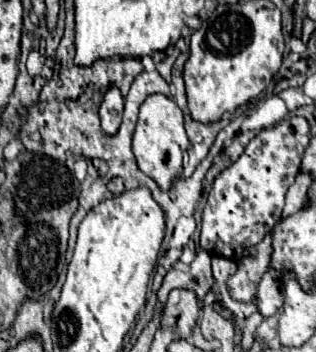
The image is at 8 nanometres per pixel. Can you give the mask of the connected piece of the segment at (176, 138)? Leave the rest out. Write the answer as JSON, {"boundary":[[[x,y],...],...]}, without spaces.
{"boundary":[[[151,94],[141,106],[137,128],[133,134],[133,152],[139,168],[145,174],[149,174],[163,190],[167,190],[171,182],[181,176],[181,158],[183,158],[183,150],[187,148],[189,148],[189,140],[183,128],[181,108],[175,104],[171,96]]]}

